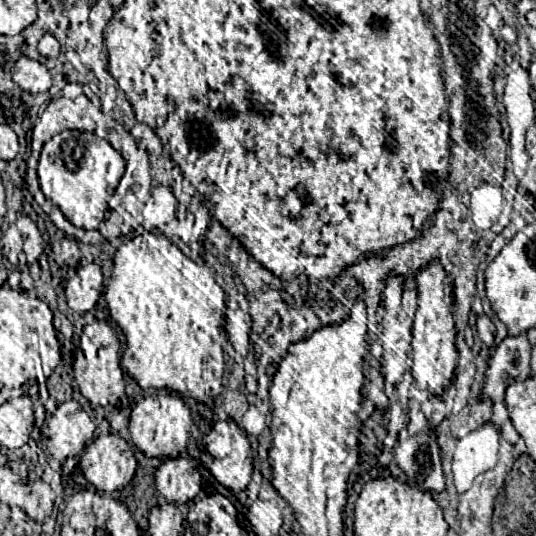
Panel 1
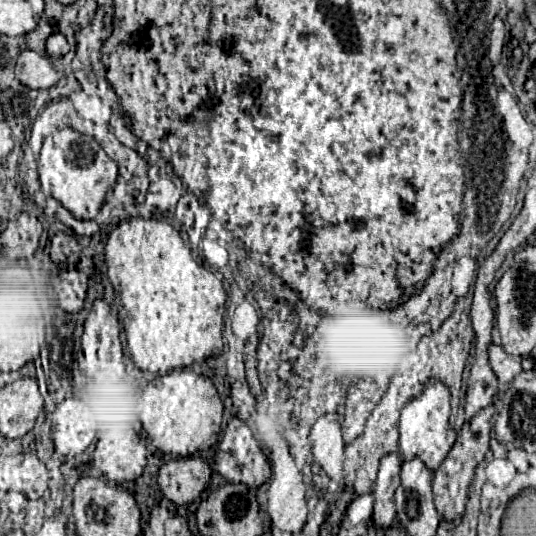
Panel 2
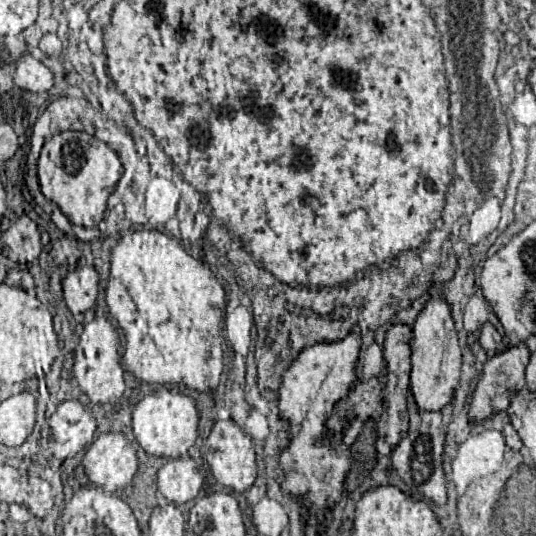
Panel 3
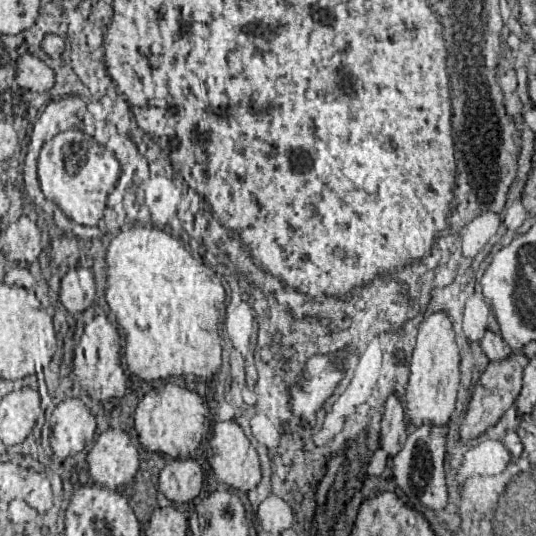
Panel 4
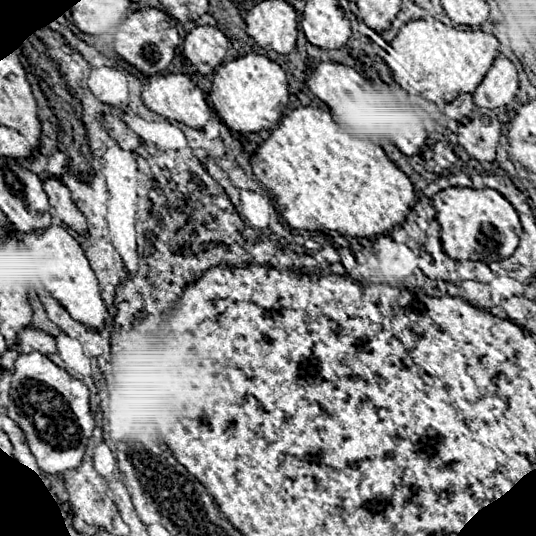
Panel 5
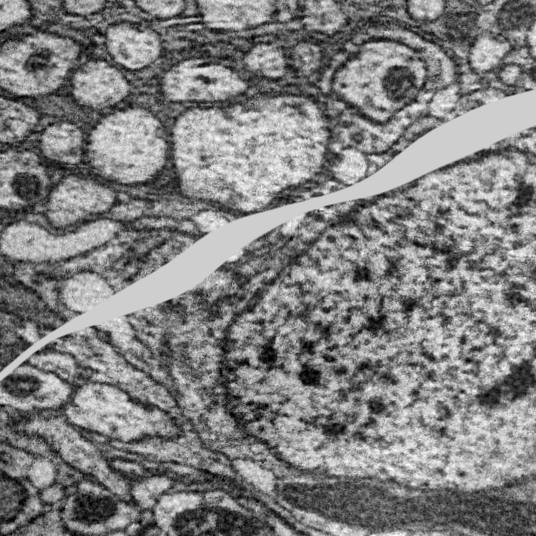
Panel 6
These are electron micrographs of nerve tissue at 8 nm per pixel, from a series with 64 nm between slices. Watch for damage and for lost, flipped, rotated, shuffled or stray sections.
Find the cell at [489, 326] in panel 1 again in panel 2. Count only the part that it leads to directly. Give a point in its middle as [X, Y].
[506, 368]

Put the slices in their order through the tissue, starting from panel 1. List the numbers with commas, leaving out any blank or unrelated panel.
1, 3, 4, 5, 6, 2

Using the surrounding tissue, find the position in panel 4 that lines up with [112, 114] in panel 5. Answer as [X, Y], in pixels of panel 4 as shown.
[296, 485]

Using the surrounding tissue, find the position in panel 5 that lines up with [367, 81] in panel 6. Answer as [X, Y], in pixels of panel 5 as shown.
[465, 217]

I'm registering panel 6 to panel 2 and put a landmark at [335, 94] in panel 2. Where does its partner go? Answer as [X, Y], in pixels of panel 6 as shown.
[439, 373]

